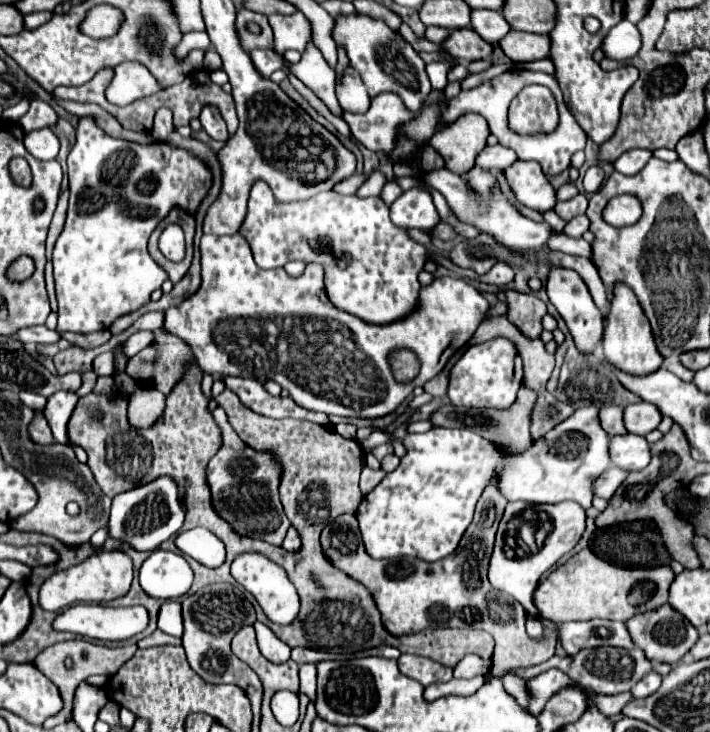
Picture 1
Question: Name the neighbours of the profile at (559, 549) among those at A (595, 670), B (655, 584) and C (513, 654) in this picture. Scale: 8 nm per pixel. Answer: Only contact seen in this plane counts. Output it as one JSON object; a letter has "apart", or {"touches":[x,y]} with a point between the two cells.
{"A":"apart","B":{"touches":[533,600]},"C":{"touches":[488,568]}}

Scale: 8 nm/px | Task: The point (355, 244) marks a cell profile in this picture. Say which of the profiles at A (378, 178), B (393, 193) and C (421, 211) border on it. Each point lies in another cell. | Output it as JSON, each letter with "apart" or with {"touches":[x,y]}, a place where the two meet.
{"A":{"touches":[367,196]},"B":{"touches":[384,202]},"C":{"touches":[393,222]}}

